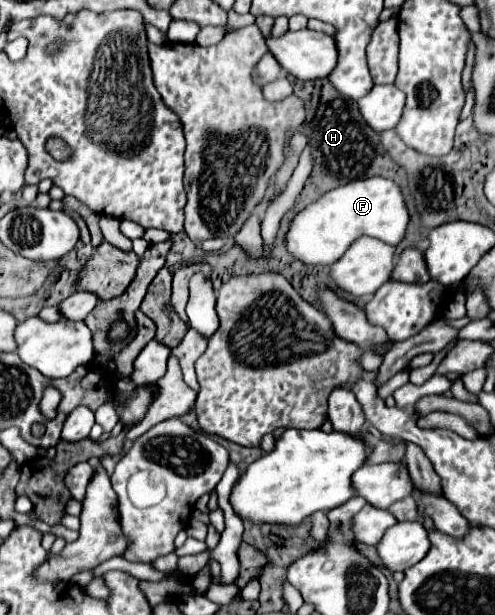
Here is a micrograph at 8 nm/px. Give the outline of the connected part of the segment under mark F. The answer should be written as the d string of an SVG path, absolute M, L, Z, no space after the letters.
M357 179L355 183L327 191L327 195L321 195L315 203L309 203L303 211L299 211L285 235L285 249L305 265L331 265L359 235L369 235L383 243L397 245L405 235L407 223L409 211L401 189L391 179Z

